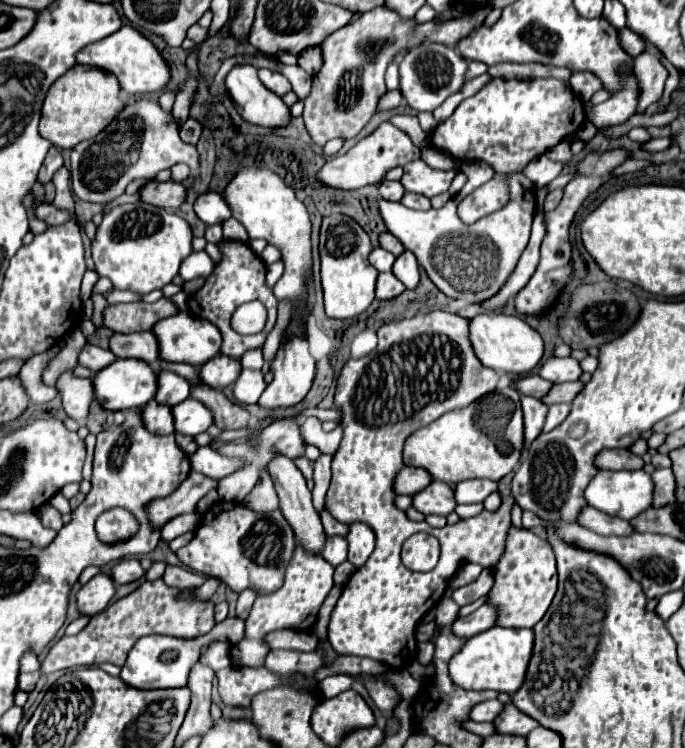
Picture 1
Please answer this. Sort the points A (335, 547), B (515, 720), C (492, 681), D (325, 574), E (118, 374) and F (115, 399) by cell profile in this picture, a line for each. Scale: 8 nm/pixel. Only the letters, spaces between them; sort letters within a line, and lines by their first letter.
A
B
C
D
E F

